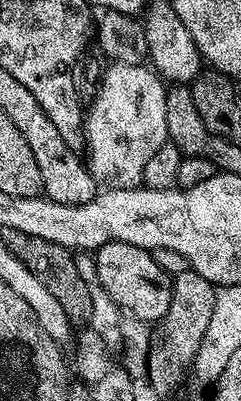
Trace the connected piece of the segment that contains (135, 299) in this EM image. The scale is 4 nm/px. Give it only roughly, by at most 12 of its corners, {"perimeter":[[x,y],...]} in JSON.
{"perimeter":[[110,243],[94,251],[96,279],[120,307],[159,324],[173,276],[152,251]]}

